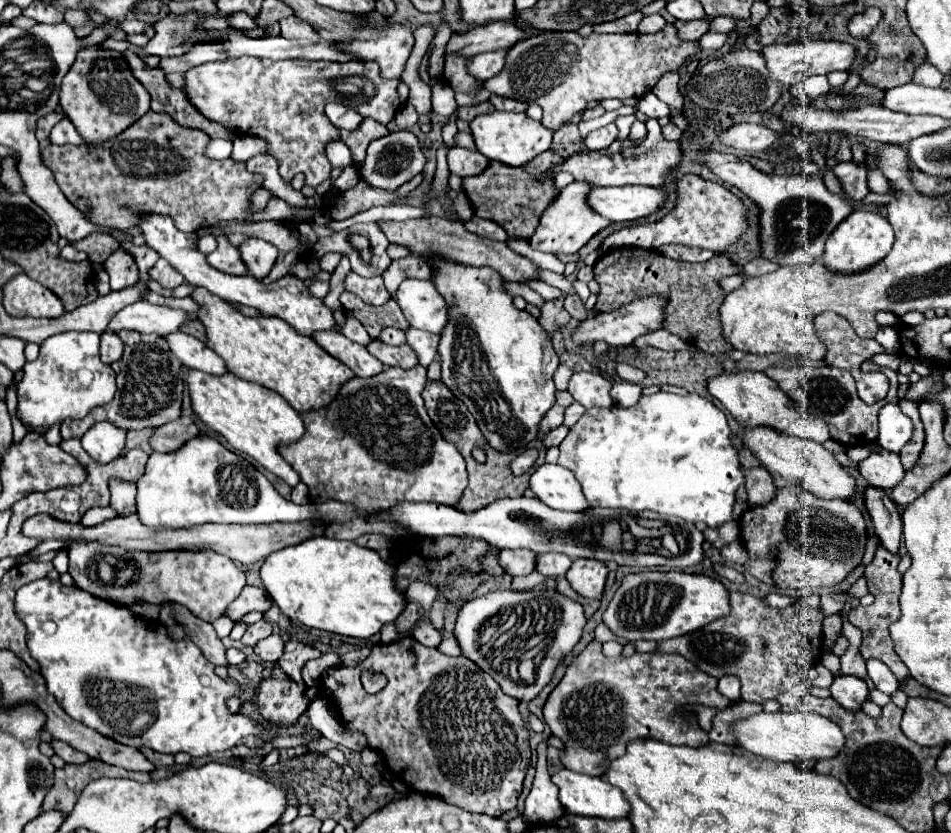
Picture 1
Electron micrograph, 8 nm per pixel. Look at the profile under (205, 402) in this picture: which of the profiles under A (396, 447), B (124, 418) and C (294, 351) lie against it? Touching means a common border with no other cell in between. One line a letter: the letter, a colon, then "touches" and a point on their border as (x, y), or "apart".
A: touches (290, 442)
B: touches (186, 378)
C: touches (265, 387)

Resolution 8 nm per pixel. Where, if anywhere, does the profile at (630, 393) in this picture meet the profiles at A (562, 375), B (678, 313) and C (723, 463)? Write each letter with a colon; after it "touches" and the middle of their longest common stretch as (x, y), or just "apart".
A: apart
B: apart
C: touches (628, 406)

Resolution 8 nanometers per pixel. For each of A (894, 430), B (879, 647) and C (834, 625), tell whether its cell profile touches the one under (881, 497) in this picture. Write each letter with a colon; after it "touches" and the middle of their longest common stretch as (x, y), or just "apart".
A: apart
B: touches (886, 548)
C: apart

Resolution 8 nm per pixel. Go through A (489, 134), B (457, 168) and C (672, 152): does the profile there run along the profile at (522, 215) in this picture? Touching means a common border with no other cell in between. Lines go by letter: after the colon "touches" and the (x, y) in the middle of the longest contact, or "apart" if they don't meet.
A: touches (518, 165)
B: touches (477, 173)
C: touches (545, 171)

